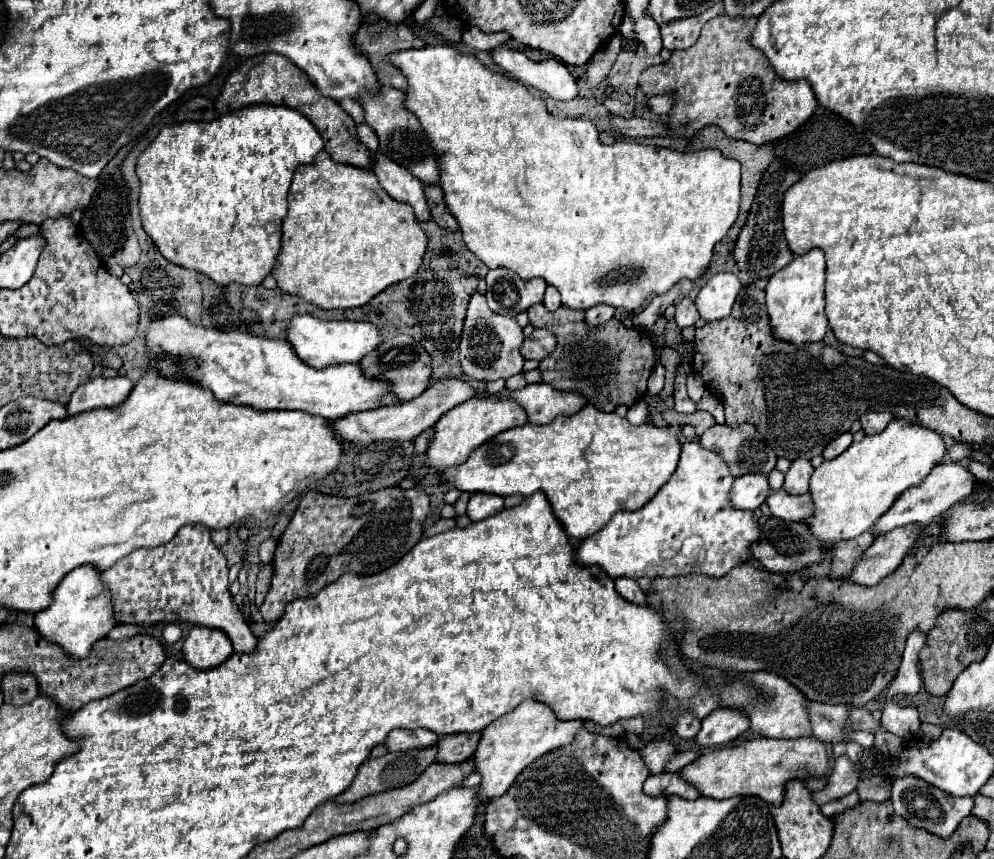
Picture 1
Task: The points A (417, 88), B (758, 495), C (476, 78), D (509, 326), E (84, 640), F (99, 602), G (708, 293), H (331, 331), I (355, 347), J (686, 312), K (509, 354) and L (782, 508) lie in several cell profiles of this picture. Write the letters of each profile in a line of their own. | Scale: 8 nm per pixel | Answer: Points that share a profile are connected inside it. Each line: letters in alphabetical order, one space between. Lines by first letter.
A C
B
D K
E F
G
H I
J
L

